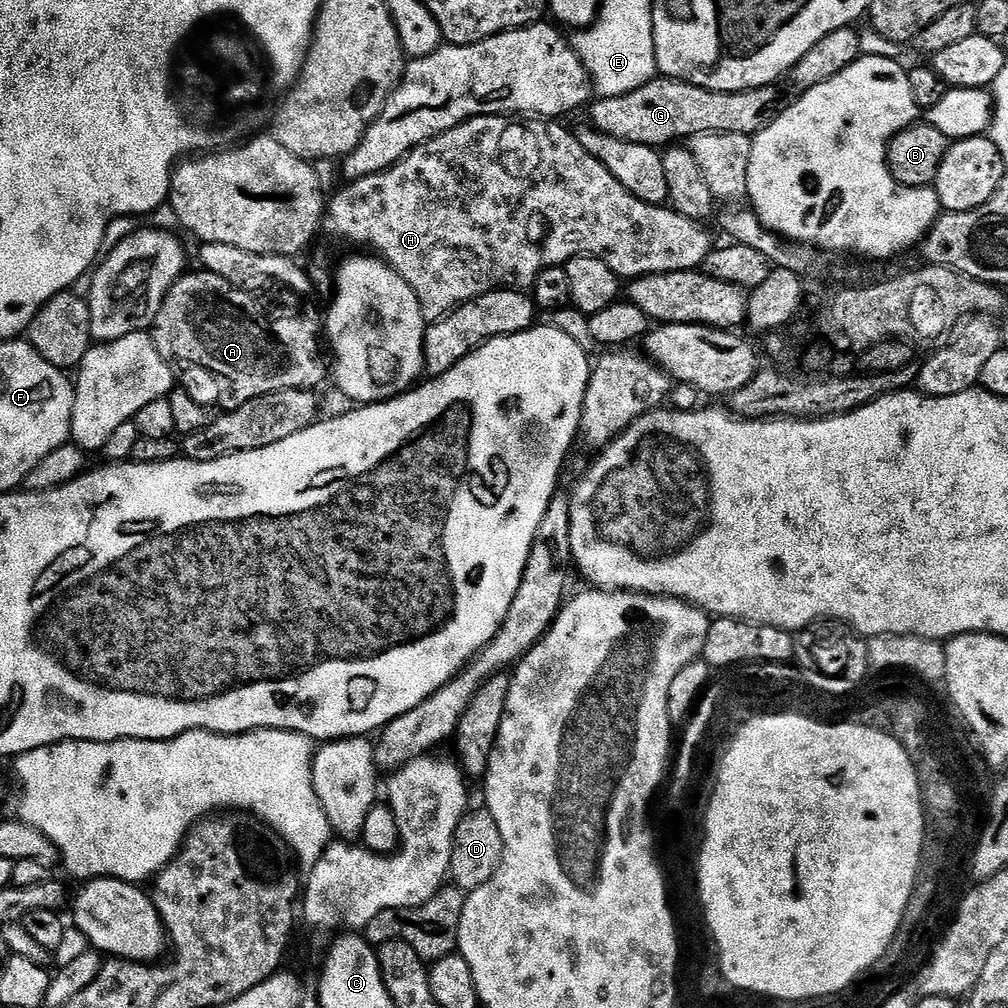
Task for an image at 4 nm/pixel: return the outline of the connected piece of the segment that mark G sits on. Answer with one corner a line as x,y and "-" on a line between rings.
849,26
826,34
822,42
806,50
793,68
785,76
779,76
773,84
745,92
715,92
685,80
657,78
646,82
646,86
638,86
638,90
630,90
630,94
593,99
587,109
592,119
589,121
591,127
597,128
602,134
610,134
610,138
638,142
638,146
650,146
657,150
706,134
755,134
787,108
794,106
802,94
814,90
814,86
822,86
822,82
834,78
834,74
842,74
842,70
859,60
861,55
860,32

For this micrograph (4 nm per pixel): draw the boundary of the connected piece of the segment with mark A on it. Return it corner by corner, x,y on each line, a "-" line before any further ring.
197,270
197,272
189,271
181,276
178,282
174,282
174,286
166,294
166,298
162,302
162,310
158,310
156,320
152,323
150,335
156,344
158,354
164,360
169,362
177,362
181,360
184,364
193,364
196,368
201,368
204,372
209,372
212,376
217,376
220,380
228,383
228,388
224,388
220,392
219,407
224,410
231,410
242,406
250,398
258,398
262,394
270,394
278,390
286,390
287,388
307,388
309,390
319,389
319,384
326,380
326,356
320,353
318,345
312,341
312,320
308,316
279,316
276,312
268,312
265,316
260,316
260,308
256,304
252,304
248,308
248,296
244,292
239,292
239,287
233,286
231,283
225,282
222,277
213,272

